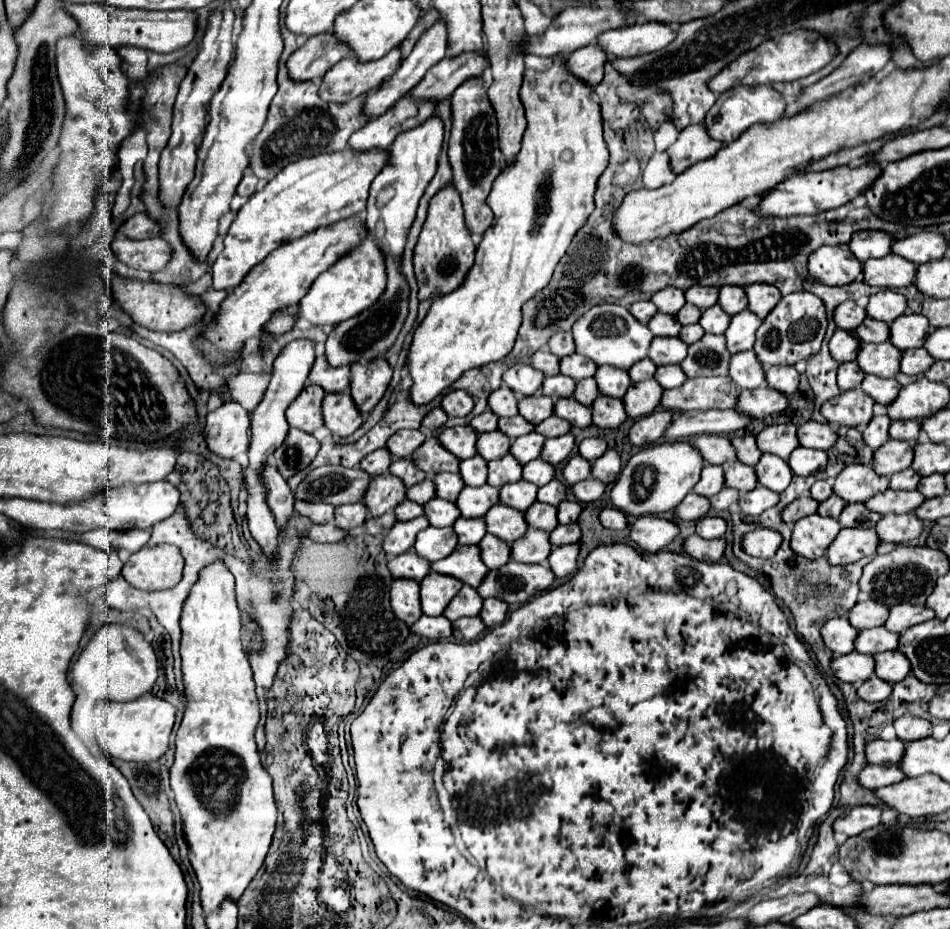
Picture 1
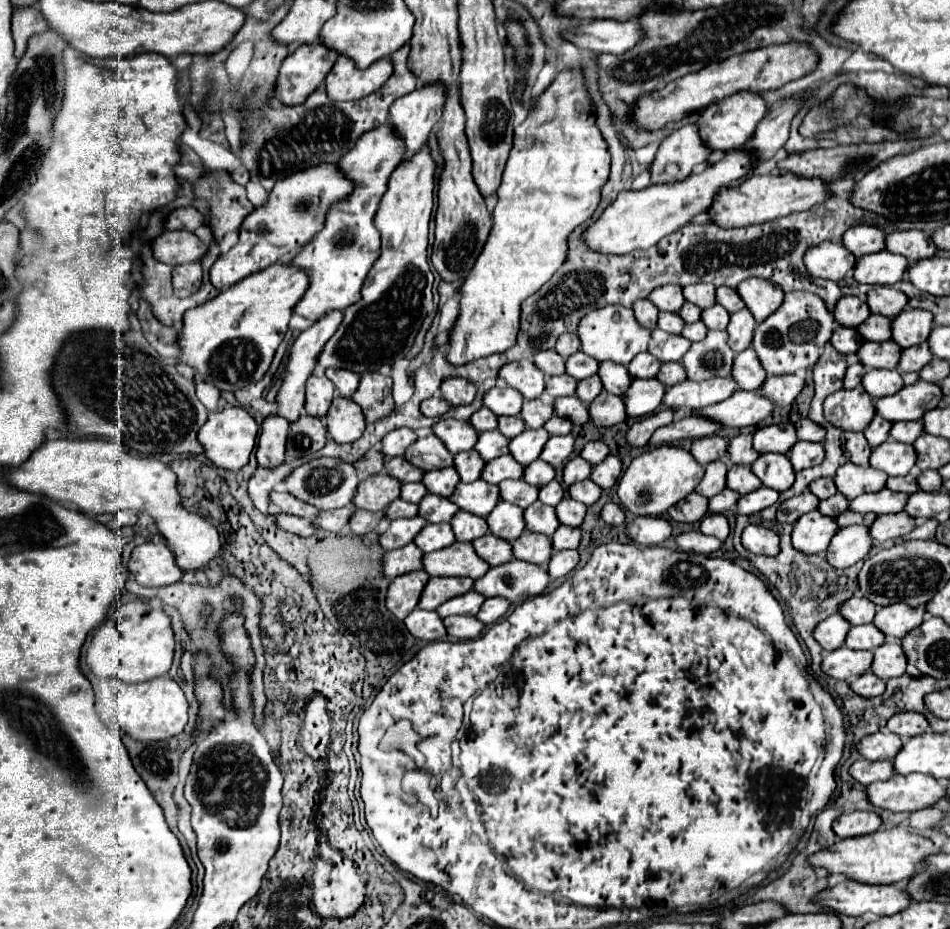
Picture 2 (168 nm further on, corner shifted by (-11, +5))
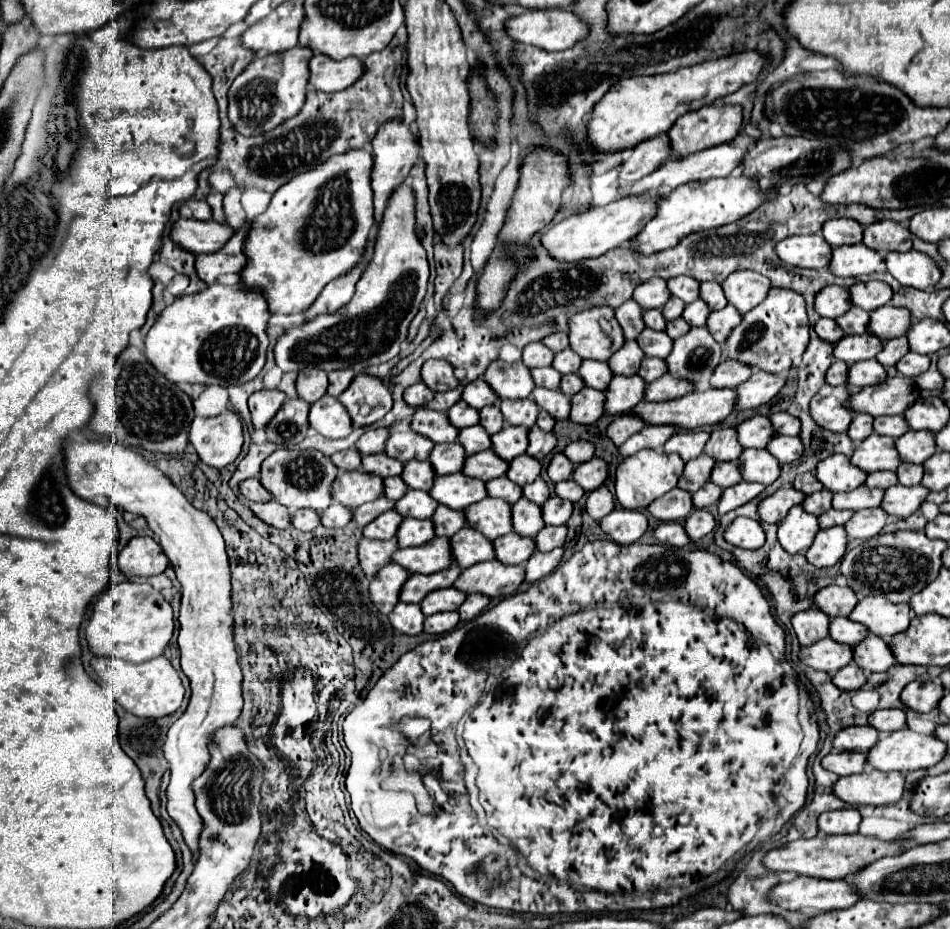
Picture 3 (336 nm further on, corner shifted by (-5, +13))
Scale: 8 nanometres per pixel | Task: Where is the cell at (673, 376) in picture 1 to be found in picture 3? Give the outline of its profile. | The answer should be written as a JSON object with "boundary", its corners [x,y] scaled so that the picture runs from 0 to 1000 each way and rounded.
{"boundary":[[[678,384],[674,391],[674,397],[672,397],[672,404],[680,412],[686,412],[688,408],[697,406],[699,402],[701,402],[701,391],[699,391],[699,386],[693,386],[693,384]]]}

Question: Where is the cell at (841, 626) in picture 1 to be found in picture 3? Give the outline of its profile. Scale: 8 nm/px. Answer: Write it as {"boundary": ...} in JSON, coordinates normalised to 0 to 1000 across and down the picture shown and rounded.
{"boundary":[[[851,656],[834,662],[834,677],[844,696],[855,694],[865,686],[869,686],[872,671],[874,666],[869,666],[869,662],[865,662],[865,658],[859,658],[859,656]]]}

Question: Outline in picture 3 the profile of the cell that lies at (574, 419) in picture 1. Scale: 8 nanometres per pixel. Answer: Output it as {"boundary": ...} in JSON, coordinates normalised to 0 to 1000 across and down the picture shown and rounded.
{"boundary":[[[564,417],[560,421],[560,429],[566,434],[568,440],[577,442],[583,451],[598,451],[598,447],[600,447],[600,432],[587,419]]]}

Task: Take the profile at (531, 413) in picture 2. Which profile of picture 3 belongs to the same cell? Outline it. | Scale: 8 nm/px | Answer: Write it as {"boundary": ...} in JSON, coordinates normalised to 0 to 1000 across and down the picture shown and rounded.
{"boundary":[[[533,429],[526,434],[526,442],[535,457],[560,460],[566,449],[566,436],[560,429],[547,429],[547,432]]]}

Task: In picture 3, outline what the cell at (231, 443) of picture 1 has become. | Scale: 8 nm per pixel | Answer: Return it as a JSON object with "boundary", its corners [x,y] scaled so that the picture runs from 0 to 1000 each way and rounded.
{"boundary":[[[236,442],[219,451],[204,451],[198,475],[215,501],[234,505],[253,490],[257,475],[255,455],[246,442]]]}

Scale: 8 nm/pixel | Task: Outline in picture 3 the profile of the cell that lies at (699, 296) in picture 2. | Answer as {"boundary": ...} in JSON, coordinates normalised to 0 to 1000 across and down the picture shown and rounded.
{"boundary":[[[709,298],[709,300],[703,300],[703,313],[718,322],[720,326],[728,326],[731,322],[735,322],[735,309],[737,305],[733,300],[726,300],[726,298]]]}

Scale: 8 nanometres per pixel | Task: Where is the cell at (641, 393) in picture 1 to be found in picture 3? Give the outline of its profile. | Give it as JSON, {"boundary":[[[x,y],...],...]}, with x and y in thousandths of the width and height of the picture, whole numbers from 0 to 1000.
{"boundary":[[[646,404],[638,419],[638,432],[636,432],[636,442],[642,447],[655,447],[661,445],[663,438],[676,432],[678,427],[678,417],[680,412],[672,408],[672,404],[657,406],[657,404]]]}

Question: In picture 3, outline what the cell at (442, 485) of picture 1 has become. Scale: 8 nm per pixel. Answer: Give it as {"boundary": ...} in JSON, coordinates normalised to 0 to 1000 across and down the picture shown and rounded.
{"boundary":[[[440,494],[429,496],[421,513],[432,526],[453,529],[453,524],[457,522],[457,505],[453,505],[453,496],[440,496]]]}

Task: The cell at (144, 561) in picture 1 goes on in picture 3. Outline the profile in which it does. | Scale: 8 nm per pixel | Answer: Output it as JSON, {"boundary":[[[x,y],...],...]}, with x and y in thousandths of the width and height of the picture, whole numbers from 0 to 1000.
{"boundary":[[[145,576],[139,578],[135,587],[124,595],[122,608],[135,623],[160,621],[175,615],[177,600],[158,576]]]}

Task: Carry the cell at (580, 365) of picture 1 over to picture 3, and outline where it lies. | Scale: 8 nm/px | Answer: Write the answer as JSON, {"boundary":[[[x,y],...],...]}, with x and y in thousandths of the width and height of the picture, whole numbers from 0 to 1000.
{"boundary":[[[594,376],[589,380],[583,382],[583,389],[581,389],[581,395],[592,402],[592,404],[598,404],[598,402],[606,402],[608,395],[611,395],[613,386],[608,380],[604,380],[602,376]]]}

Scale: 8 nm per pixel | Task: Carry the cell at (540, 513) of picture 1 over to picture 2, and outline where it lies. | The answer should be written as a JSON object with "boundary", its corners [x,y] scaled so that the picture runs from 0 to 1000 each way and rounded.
{"boundary":[[[568,539],[560,541],[554,550],[552,550],[552,559],[554,559],[554,569],[560,574],[571,574],[571,576],[581,576],[589,561],[585,557],[585,550],[581,544],[573,544]]]}

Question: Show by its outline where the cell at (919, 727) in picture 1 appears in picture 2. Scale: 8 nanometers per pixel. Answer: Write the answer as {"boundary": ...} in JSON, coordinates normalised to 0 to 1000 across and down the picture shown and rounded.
{"boundary":[[[949,765],[949,767],[943,767],[935,774],[933,783],[947,791],[947,793],[960,793],[960,791],[968,791],[973,787],[979,785],[979,778],[977,774],[971,770],[971,767],[962,767],[962,765]]]}

